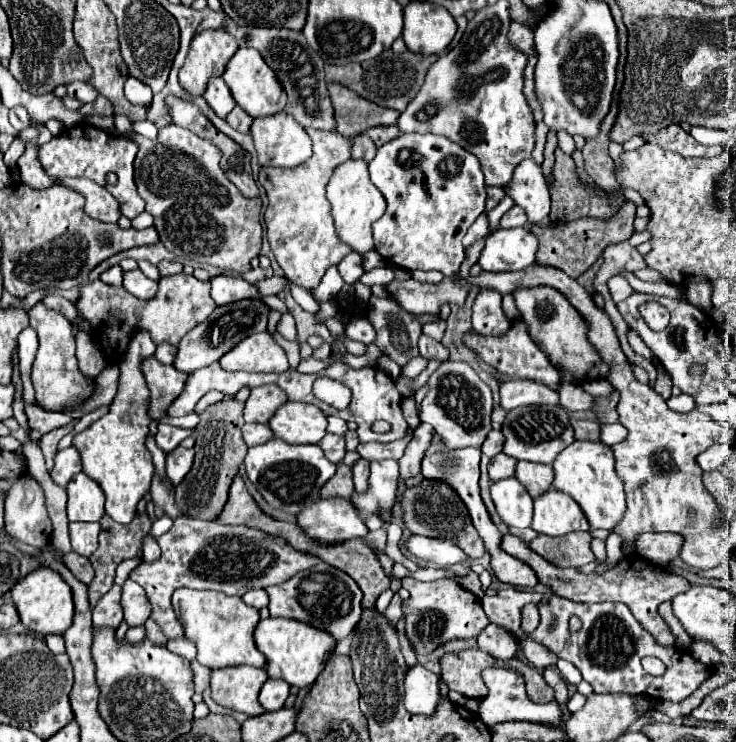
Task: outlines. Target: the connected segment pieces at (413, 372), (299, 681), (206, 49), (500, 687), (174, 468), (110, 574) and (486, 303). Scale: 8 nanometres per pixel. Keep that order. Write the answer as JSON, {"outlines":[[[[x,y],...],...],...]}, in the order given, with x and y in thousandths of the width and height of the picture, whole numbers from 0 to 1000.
{"outlines":[[[[568,480],[568,482],[560,482],[549,496],[546,496],[546,507],[554,507],[554,509],[563,509],[563,507],[568,507],[573,499],[579,496],[579,485],[573,482],[573,480]]],[[[370,830],[351,838],[345,863],[348,863],[348,873],[361,887],[364,914],[383,914],[394,925],[402,925],[402,927],[416,927],[432,914],[432,908],[440,903],[443,887],[448,884],[448,879],[457,871],[457,865],[454,865],[454,860],[448,860],[448,854],[429,849],[427,844],[410,841],[405,836],[370,833]]],[[[280,40],[269,49],[264,49],[258,70],[253,75],[253,84],[245,94],[245,113],[247,119],[261,127],[261,129],[274,129],[280,121],[280,113],[285,105],[291,102],[302,102],[304,100],[304,89],[307,84],[318,75],[318,70],[323,67],[323,59],[318,54],[318,49],[313,49],[307,40]]],[[[666,900],[655,906],[655,914],[663,925],[663,938],[655,943],[652,949],[652,968],[660,973],[660,978],[671,978],[679,973],[690,973],[690,970],[717,970],[717,973],[736,973],[736,976],[753,976],[753,970],[761,968],[761,957],[755,946],[745,946],[745,949],[726,949],[712,930],[712,916],[709,911],[704,911],[696,903],[685,903],[685,900]]],[[[239,604],[226,615],[226,639],[228,644],[242,652],[258,633],[264,620],[264,606],[253,606],[253,604]]],[[[196,690],[196,693],[188,693],[177,706],[160,706],[155,704],[149,695],[141,695],[136,701],[136,733],[133,733],[133,741],[122,749],[122,757],[125,757],[125,765],[130,771],[125,787],[120,790],[120,806],[122,817],[129,817],[130,811],[152,792],[152,784],[155,784],[155,771],[158,771],[158,763],[171,755],[171,752],[185,752],[190,749],[193,752],[193,728],[196,722],[204,717],[207,712],[207,701],[204,695]]],[[[652,391],[641,412],[641,442],[649,450],[682,450],[693,439],[682,418],[682,399],[674,391]]]]}

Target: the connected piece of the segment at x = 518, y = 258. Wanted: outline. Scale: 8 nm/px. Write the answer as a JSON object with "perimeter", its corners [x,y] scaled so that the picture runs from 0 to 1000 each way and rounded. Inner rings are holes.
{"perimeter":[[[712,305],[712,307],[677,307],[671,310],[649,348],[649,356],[655,364],[663,367],[693,367],[693,364],[709,364],[726,356],[731,326],[728,318]]]}

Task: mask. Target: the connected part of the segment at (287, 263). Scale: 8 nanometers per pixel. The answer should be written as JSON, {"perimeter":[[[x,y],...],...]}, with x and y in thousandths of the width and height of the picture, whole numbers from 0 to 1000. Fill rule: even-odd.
{"perimeter":[[[416,175],[424,186],[424,213],[402,226],[353,226],[351,243],[361,253],[364,280],[359,288],[364,307],[364,326],[386,364],[389,375],[405,385],[429,388],[448,356],[459,356],[476,334],[470,334],[451,302],[451,280],[440,267],[440,253],[454,226],[476,213],[478,189],[448,175]]]}

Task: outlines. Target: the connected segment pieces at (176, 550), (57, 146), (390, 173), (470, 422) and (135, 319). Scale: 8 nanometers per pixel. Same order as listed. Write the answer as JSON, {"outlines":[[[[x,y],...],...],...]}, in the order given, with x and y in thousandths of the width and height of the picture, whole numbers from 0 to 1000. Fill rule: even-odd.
{"outlines":[[[[242,695],[234,712],[217,722],[220,752],[209,760],[193,757],[188,765],[177,771],[177,779],[188,784],[204,814],[207,814],[207,836],[220,846],[228,860],[247,860],[250,849],[242,838],[231,803],[239,792],[255,790],[269,795],[299,795],[310,803],[329,803],[345,792],[364,792],[370,787],[389,784],[408,768],[418,768],[427,760],[438,757],[432,749],[408,744],[397,739],[380,722],[361,720],[337,709],[304,709],[296,704],[277,704],[253,695]]],[[[109,164],[98,173],[92,173],[90,178],[84,178],[82,183],[73,183],[68,191],[57,194],[52,202],[52,216],[57,221],[57,226],[63,229],[63,235],[68,240],[122,240],[130,248],[141,251],[163,275],[163,283],[168,291],[174,291],[177,296],[185,294],[188,288],[196,286],[196,272],[185,259],[185,248],[182,248],[182,213],[185,213],[188,197],[168,186],[168,183],[155,183],[147,181],[136,173],[122,170],[120,164]],[[147,232],[158,232],[160,235],[160,248],[149,251],[144,245],[144,235]]],[[[543,181],[514,199],[511,213],[503,218],[503,240],[527,272],[522,294],[505,305],[508,337],[524,353],[552,364],[598,364],[603,372],[620,369],[630,350],[628,321],[644,294],[660,283],[660,248],[652,216],[625,194],[595,181]]],[[[601,488],[598,496],[584,507],[582,518],[563,531],[563,539],[571,566],[582,569],[592,580],[609,606],[639,601],[655,604],[663,582],[668,580],[668,528],[633,488]]],[[[250,367],[217,375],[215,396],[204,404],[188,404],[177,399],[168,388],[144,385],[139,377],[128,377],[109,388],[109,404],[103,412],[111,420],[111,426],[117,426],[117,431],[122,431],[122,437],[130,439],[133,445],[130,458],[139,464],[149,491],[158,491],[163,485],[166,458],[171,474],[177,456],[188,445],[204,447],[212,464],[217,461],[242,464],[253,447],[258,447],[272,434],[277,434],[293,415],[291,404],[285,402],[285,377],[274,380],[261,369],[250,369]]]]}

